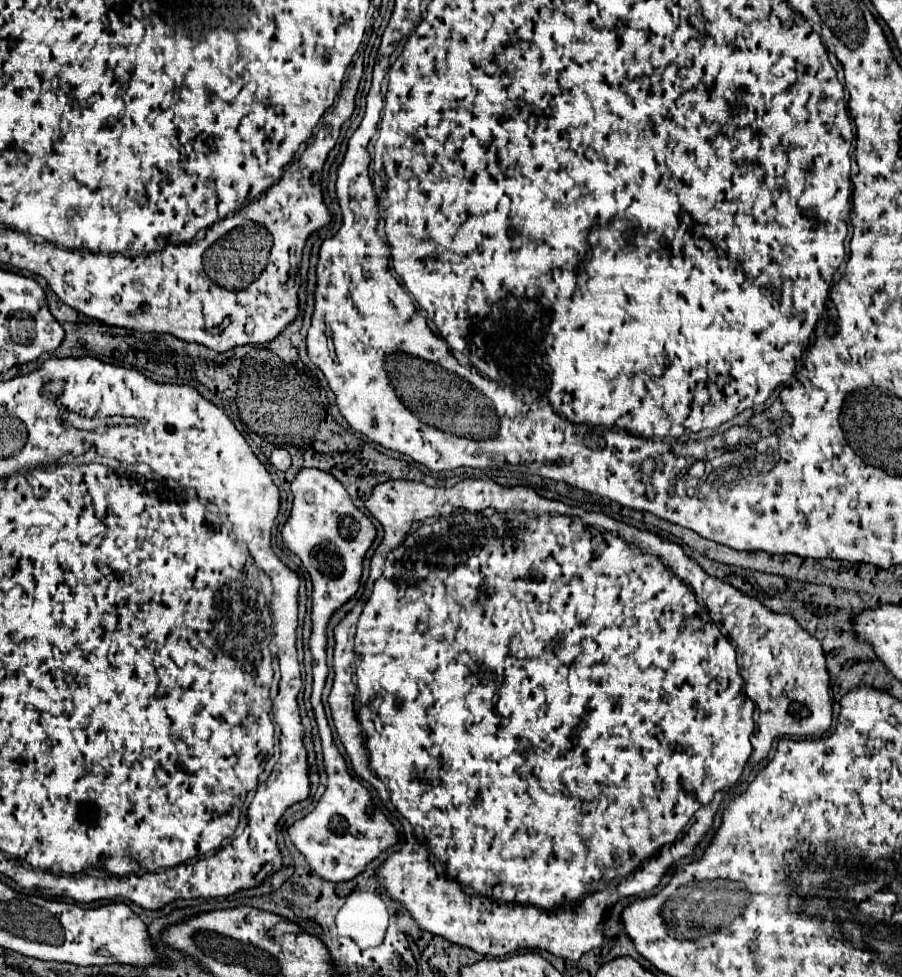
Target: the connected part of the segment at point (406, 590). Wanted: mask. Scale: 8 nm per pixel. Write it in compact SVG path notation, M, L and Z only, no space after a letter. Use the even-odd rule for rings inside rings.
M469 478L469 480L461 480L461 482L457 482L457 484L451 486L451 488L443 488L443 486L425 486L423 482L411 482L411 480L387 480L387 482L377 484L377 486L373 488L371 496L369 496L367 502L365 502L365 508L367 508L367 510L373 514L373 518L377 518L377 520L381 522L381 526L383 526L383 542L379 544L375 555L385 560L385 568L383 568L383 574L375 580L373 592L371 592L369 600L365 602L365 608L363 608L363 612L361 612L361 616L359 616L359 620L357 620L357 632L355 632L355 618L357 618L355 610L349 612L347 616L343 616L341 622L339 622L339 624L335 626L335 630L333 630L333 634L335 634L335 650L333 650L335 680L333 680L333 688L331 688L331 694L329 694L329 706L331 706L331 714L333 714L333 722L335 722L337 734L339 734L339 740L343 742L345 752L347 752L349 758L351 758L351 766L353 766L355 774L357 774L361 780L369 782L369 784L377 790L377 794L379 794L381 800L387 800L389 794L391 794L391 802L393 802L395 810L397 810L403 818L409 820L409 824L413 826L415 836L427 844L429 852L435 856L435 860L439 862L439 866L443 866L445 876L449 876L449 878L445 878L443 874L439 874L439 872L435 870L435 866L433 866L431 860L429 860L429 852L427 852L425 844L419 842L419 840L415 840L415 838L409 838L409 840L407 840L397 852L393 852L393 854L377 868L377 872L375 872L375 880L383 886L383 890L385 890L393 900L401 902L401 904L409 910L411 918L419 924L419 928L423 928L423 930L427 930L427 932L431 932L431 934L443 936L443 938L449 940L449 942L455 942L455 944L473 948L475 952L491 954L491 956L505 956L505 954L527 952L527 950L547 950L547 952L551 952L551 954L555 954L555 956L559 956L559 958L579 960L585 952L589 952L589 950L593 950L593 948L597 948L597 946L603 944L603 940L605 940L603 930L601 930L603 914L607 914L621 898L629 898L629 896L633 896L633 894L643 894L643 892L653 892L653 890L661 884L665 872L669 870L669 866L671 866L673 862L677 862L677 860L681 860L681 858L685 858L685 856L689 856L689 854L693 854L693 852L697 850L697 846L701 844L701 840L705 838L705 834L711 830L715 812L717 812L719 804L723 802L723 796L715 796L715 792L725 790L725 788L731 788L731 786L739 780L739 776L743 774L743 768L745 768L747 762L748 766L751 767L751 764L759 764L761 760L765 760L765 758L769 756L769 752L771 752L771 748L773 748L773 742L775 742L777 738L785 738L785 736L823 736L823 734L829 730L829 726L831 726L831 696L829 696L829 680L831 680L831 678L829 678L825 654L823 654L823 648L821 648L819 640L813 638L807 630L803 630L803 628L799 626L799 622L797 622L791 614L773 612L773 610L765 608L765 606L761 604L761 600L757 600L757 598L753 598L753 596L749 596L749 594L737 590L735 586L731 586L731 584L727 584L727 582L723 582L723 580L719 580L719 578L715 578L715 576L709 576L693 558L689 558L689 556L683 552L683 548L681 548L679 544L669 542L669 540L663 540L663 538L659 538L655 532L639 530L639 528L627 526L627 524L623 524L623 522L619 522L619 520L613 520L613 518L605 516L603 512L587 512L587 510L583 510L583 508L567 506L567 504L563 504L563 502L559 502L559 500L543 498L543 496L539 496L539 494L537 494L533 488L529 488L529 486L501 486L501 484L497 484L497 482L489 480L489 478L483 478L483 480L471 480L471 478ZM487 508L495 508L497 512L495 512L495 514L489 514L489 516L485 516L485 514L473 514L473 512L483 512L483 510L487 510ZM429 516L441 516L441 518L439 518L435 524L429 524L429 526L423 524L421 528L417 528L415 532L411 532L411 534L405 538L405 534L409 532L409 528L411 528L411 524L413 524L415 520L425 520L425 518L429 518ZM581 518L585 518L587 524L593 524L595 528L607 530L607 532L599 532L599 530L587 526ZM657 556L661 556L661 560L665 560L665 564L669 564L669 568L673 568L673 572L677 572L677 576L681 576L681 580L685 580L685 584L689 584L689 586L693 588L695 594L693 594L675 574L671 574L671 572L667 570L667 566L665 566ZM353 632L355 632L355 666L357 666L355 674L357 674L357 690L359 690L359 702L361 702L361 708L359 708L359 722L361 722L361 726L363 726L363 730L365 730L365 736L367 736L369 754L365 752L363 738L359 738L359 724L357 724L355 710L353 710L353 700L355 700L355 684L353 684L353 676L351 676L351 674L353 674ZM755 706L757 706L757 710L759 710L759 714L755 714L755 722L759 724L759 730L753 734L753 730L755 730L755 722L753 722ZM689 820L691 820L691 826L687 828L685 836L683 836L681 840L677 840L677 838L681 836L681 832L685 830L685 826L689 824ZM457 882L459 882L463 888L471 888L473 894L479 894L479 896L469 896L469 894L465 894L463 888L461 888ZM481 896L487 896L487 898L495 900L495 902L493 902L493 910L491 910L491 906L485 904L485 900L483 900Z

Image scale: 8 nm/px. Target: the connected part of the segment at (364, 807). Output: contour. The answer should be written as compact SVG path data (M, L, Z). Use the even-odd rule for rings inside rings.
M329 724L327 728L319 730L321 746L323 746L323 762L327 772L327 790L321 796L317 808L309 812L301 822L289 826L287 834L295 848L305 856L309 866L315 874L331 882L343 882L355 878L359 872L365 870L367 862L377 858L385 848L397 842L397 832L387 822L387 818L371 802L367 788L353 780L347 772L345 760L333 744ZM327 730L327 732L325 732Z

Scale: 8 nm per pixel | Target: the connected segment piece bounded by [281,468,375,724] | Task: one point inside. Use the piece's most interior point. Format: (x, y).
(329, 533)

